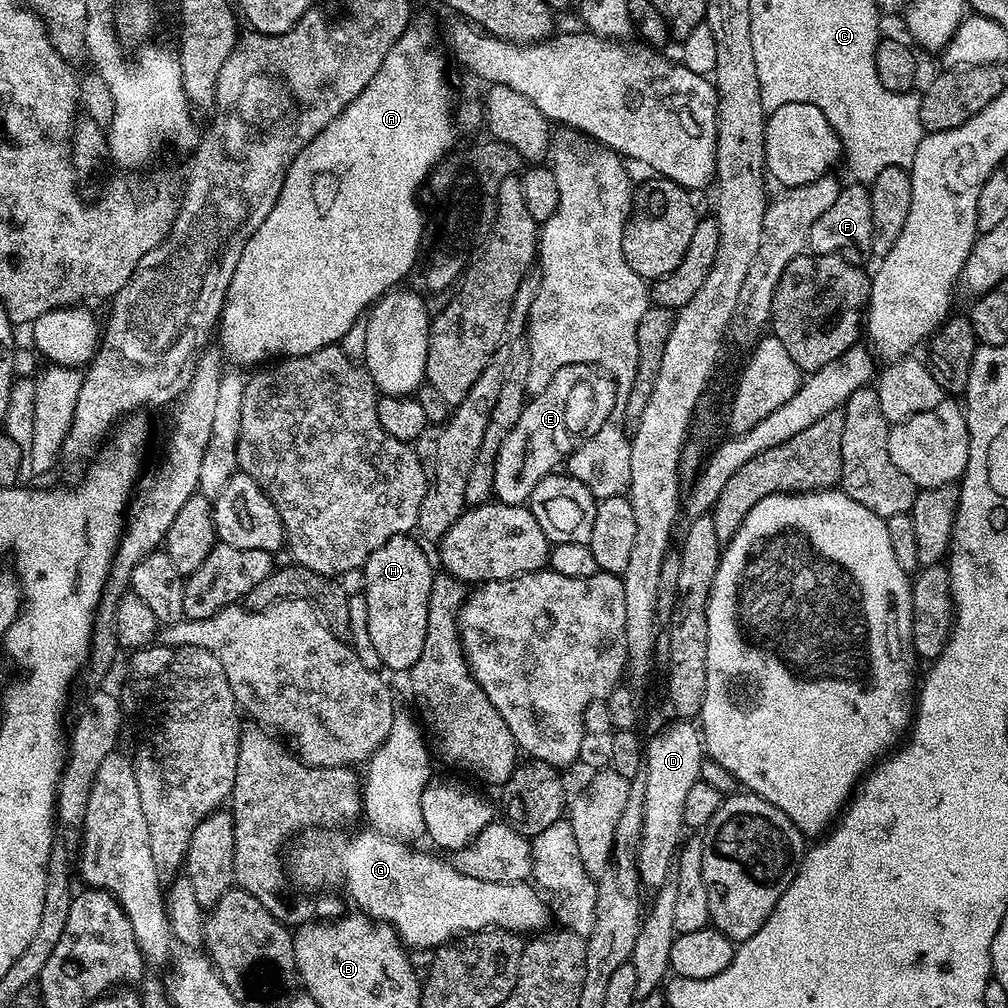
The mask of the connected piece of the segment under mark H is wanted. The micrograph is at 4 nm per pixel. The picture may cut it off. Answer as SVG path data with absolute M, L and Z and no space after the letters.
M405 534L390 538L390 542L382 542L374 554L365 562L363 571L365 586L363 594L367 605L367 625L374 647L378 650L383 667L392 672L407 673L418 662L422 654L422 646L426 646L426 622L430 606L430 590L434 569L424 553L425 545L419 539L411 540L411 535Z

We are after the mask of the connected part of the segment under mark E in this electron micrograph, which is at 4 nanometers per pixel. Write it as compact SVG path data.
M590 364L562 366L550 378L550 386L525 403L514 430L501 442L494 466L495 499L501 504L527 505L534 486L549 472L557 471L584 441L613 419L612 411L618 408L616 399L616 382L607 372Z

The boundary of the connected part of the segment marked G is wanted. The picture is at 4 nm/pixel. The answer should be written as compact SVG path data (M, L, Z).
M305 830L299 833L295 841L296 849L292 852L292 864L290 860L291 875L293 872L308 888L336 888L341 884L348 891L349 898L357 904L353 904L357 909L363 910L373 920L395 928L401 941L412 950L435 950L453 938L459 938L469 932L482 932L489 926L504 928L517 934L536 934L549 927L549 905L531 883L482 882L478 878L462 874L453 863L443 864L436 856L415 852L408 845L411 843L403 839L383 836L375 830L367 831L356 832L353 836L348 830Z

